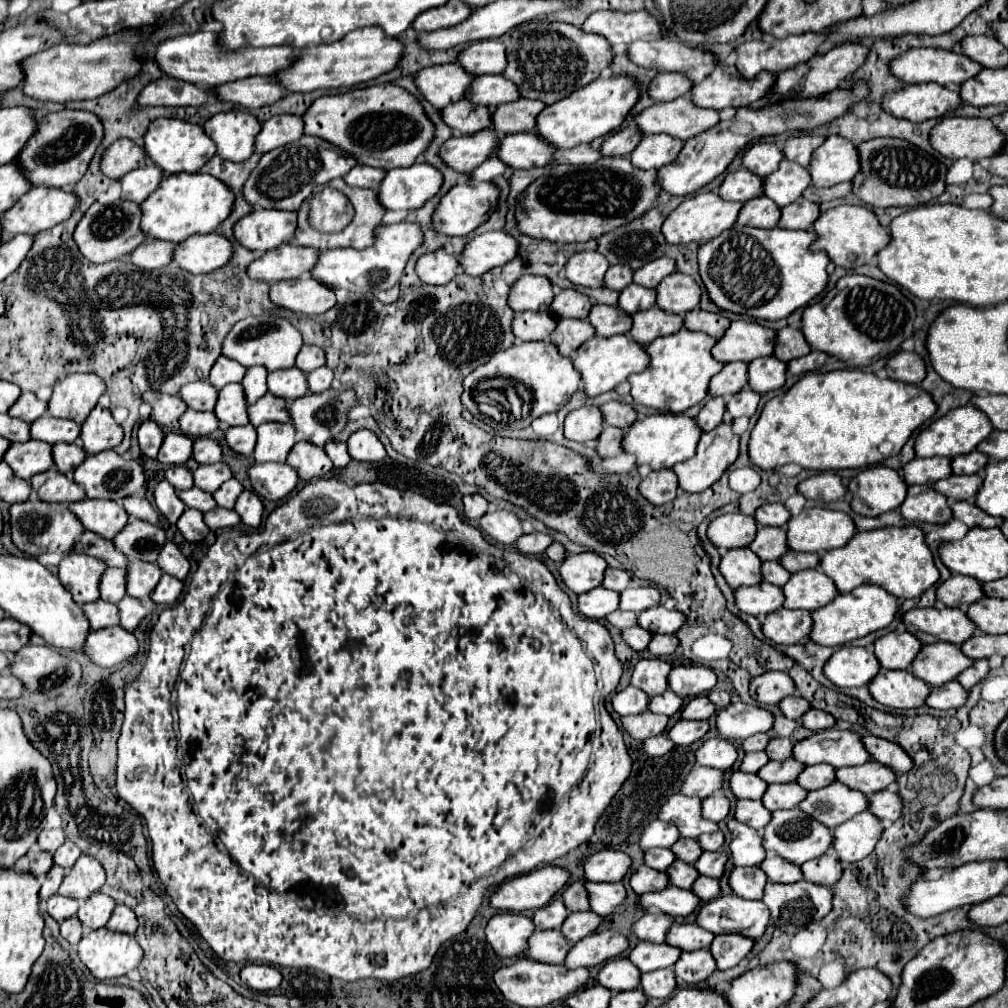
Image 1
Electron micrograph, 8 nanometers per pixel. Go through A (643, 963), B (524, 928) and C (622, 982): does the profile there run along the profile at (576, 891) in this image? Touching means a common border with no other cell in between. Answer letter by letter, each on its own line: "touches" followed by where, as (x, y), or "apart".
A: apart
B: apart
C: apart

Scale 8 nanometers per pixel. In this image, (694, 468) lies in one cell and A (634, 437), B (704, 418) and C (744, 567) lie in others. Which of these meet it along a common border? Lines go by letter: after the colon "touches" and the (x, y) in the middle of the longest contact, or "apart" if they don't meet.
A: touches (695, 452)
B: touches (713, 428)
C: apart

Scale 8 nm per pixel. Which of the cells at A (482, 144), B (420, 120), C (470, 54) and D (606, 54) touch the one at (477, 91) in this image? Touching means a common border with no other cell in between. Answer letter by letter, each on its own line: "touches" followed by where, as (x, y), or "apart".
A: apart
B: apart
C: touches (488, 74)
D: touches (513, 83)

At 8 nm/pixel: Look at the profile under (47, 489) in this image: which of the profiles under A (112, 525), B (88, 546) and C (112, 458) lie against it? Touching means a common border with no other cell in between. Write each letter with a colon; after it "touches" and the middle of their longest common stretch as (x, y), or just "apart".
A: touches (77, 501)
B: apart
C: touches (79, 485)

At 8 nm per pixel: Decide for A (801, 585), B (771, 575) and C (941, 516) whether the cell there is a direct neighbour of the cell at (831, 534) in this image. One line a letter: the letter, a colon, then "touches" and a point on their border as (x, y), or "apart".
A: apart
B: apart
C: apart

